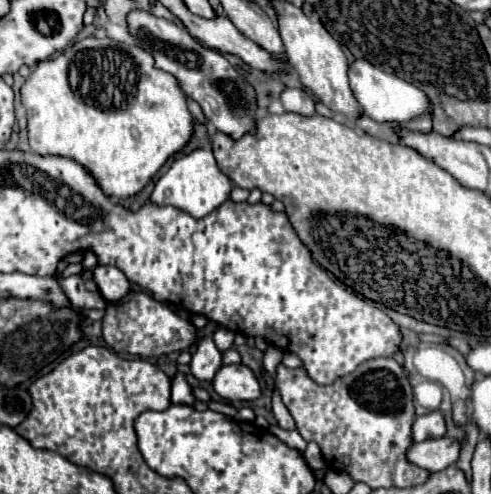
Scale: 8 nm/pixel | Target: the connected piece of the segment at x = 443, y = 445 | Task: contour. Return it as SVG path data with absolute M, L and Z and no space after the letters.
M447 436L429 438L425 442L417 442L417 444L409 446L407 458L411 464L415 464L419 468L425 468L429 472L439 472L457 462L459 442L451 440Z

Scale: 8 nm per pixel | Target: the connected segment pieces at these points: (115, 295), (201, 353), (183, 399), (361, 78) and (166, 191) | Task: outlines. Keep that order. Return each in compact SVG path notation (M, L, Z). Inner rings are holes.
M97 266L93 280L107 302L119 302L131 290L131 282L115 266Z
M205 336L199 346L197 346L197 352L193 354L193 360L189 364L191 368L191 374L199 380L213 380L215 372L221 368L221 352L217 350L215 342L211 336Z
M177 372L173 378L173 388L171 388L171 402L173 404L185 404L185 406L195 406L195 396L193 388L187 382L187 376Z
M355 60L349 66L349 82L351 82L351 90L353 90L355 100L361 104L363 112L375 122L405 124L405 122L419 118L419 116L433 116L433 106L423 90L397 78L395 74L375 68L373 64L369 64L365 60Z
M197 148L177 158L169 166L169 170L155 182L149 202L155 206L177 206L189 212L193 218L203 218L217 206L221 206L229 198L229 192L231 192L231 180L225 174L221 174L213 158L213 152L209 148Z

